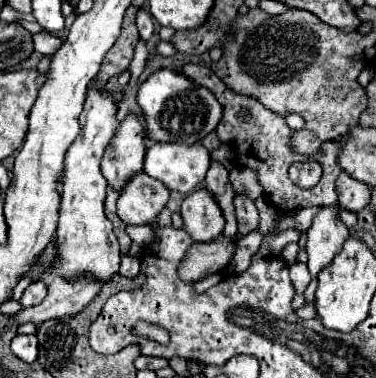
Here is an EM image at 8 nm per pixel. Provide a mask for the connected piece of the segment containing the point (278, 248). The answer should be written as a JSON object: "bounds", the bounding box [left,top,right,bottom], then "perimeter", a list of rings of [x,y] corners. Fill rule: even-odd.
{"bounds":[269,229,301,256],"perimeter":[[[295,229],[282,231],[270,244],[269,250],[272,255],[278,256],[284,247],[290,242],[298,242],[301,235]]]}

